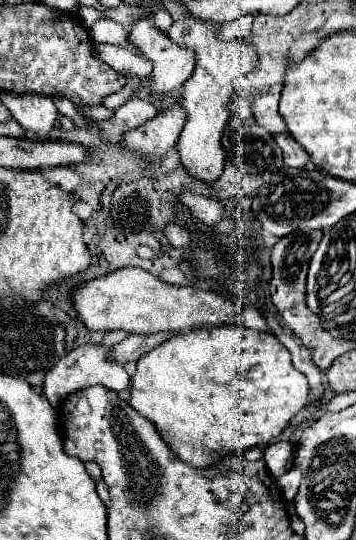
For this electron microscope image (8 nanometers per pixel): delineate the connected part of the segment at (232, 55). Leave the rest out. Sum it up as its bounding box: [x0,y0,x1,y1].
[169,17,257,183]

